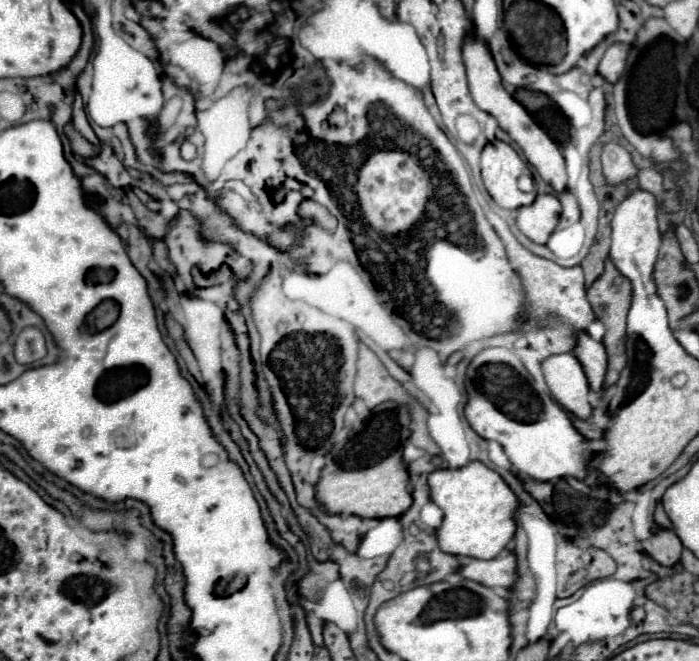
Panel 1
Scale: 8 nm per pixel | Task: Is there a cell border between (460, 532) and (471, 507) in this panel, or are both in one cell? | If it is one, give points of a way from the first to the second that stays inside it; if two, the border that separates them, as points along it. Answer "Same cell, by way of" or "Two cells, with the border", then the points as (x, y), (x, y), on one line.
Same cell, by way of (465, 519)

